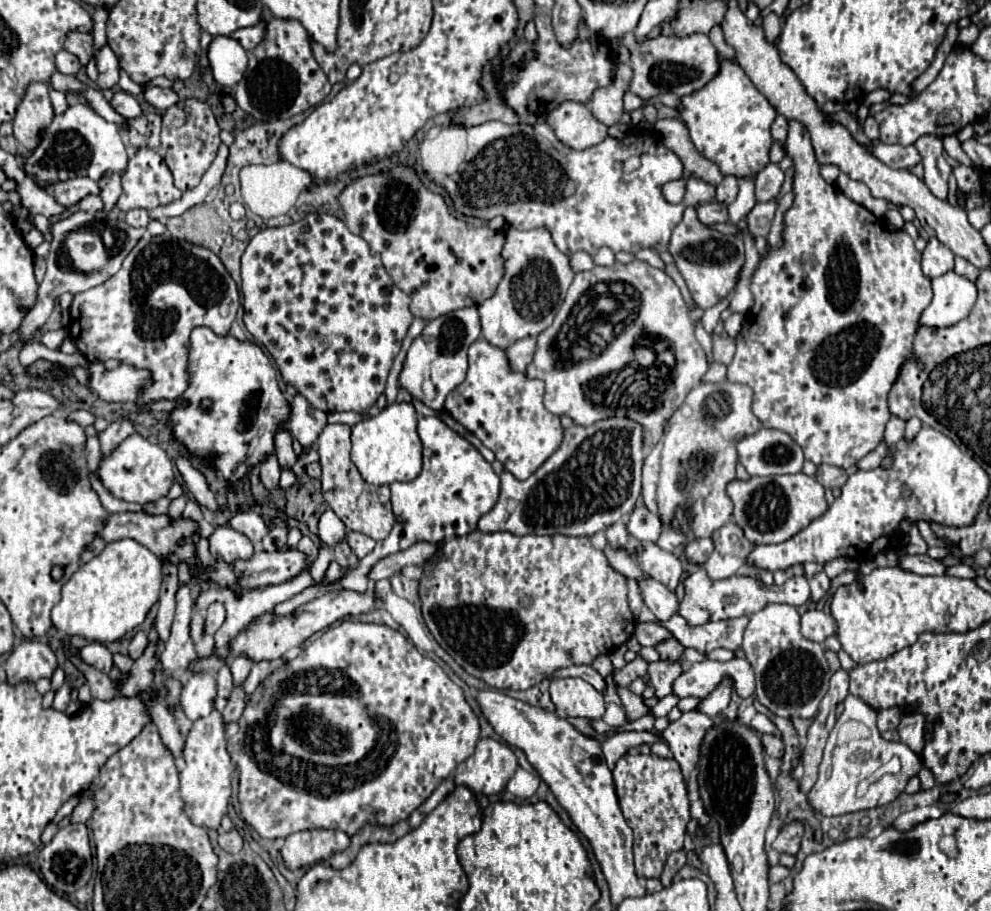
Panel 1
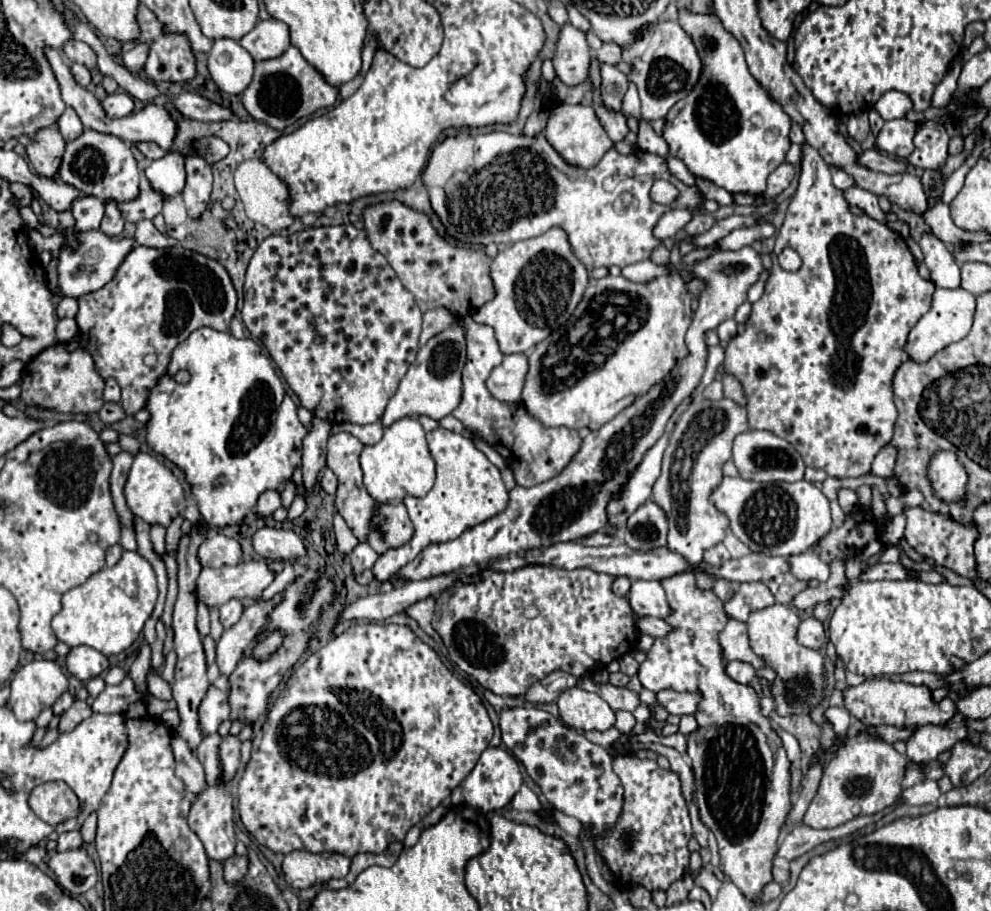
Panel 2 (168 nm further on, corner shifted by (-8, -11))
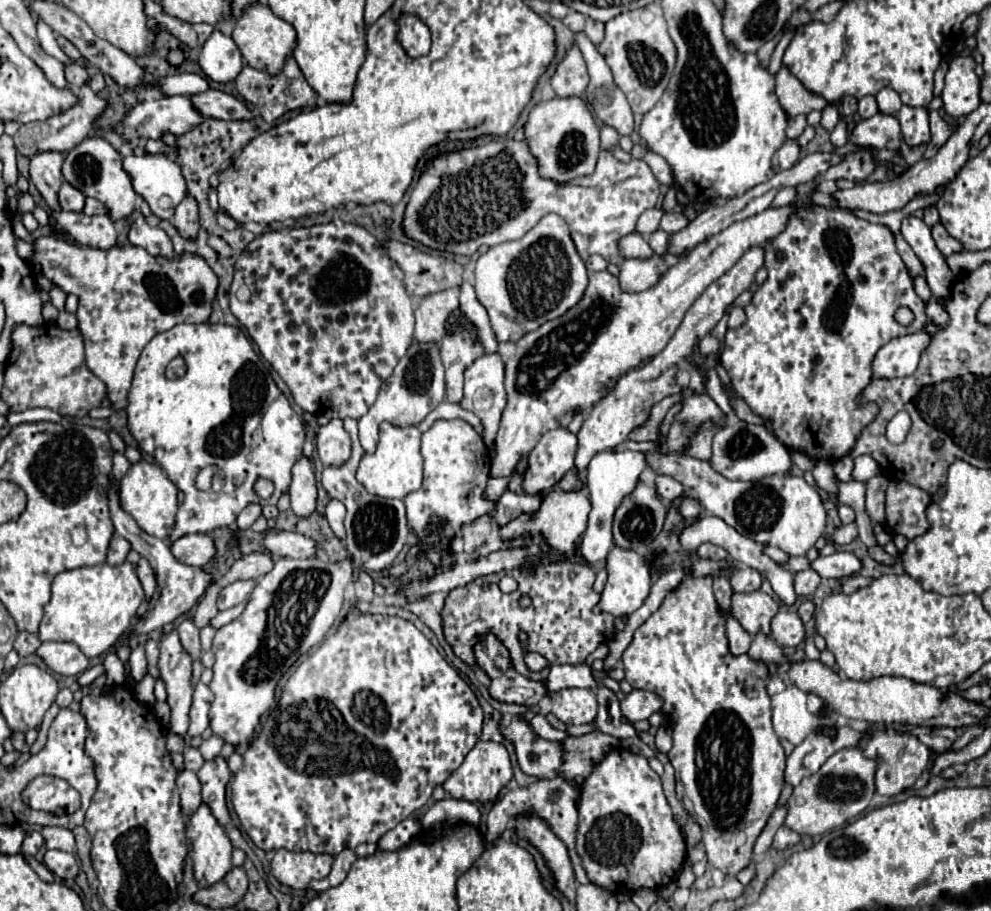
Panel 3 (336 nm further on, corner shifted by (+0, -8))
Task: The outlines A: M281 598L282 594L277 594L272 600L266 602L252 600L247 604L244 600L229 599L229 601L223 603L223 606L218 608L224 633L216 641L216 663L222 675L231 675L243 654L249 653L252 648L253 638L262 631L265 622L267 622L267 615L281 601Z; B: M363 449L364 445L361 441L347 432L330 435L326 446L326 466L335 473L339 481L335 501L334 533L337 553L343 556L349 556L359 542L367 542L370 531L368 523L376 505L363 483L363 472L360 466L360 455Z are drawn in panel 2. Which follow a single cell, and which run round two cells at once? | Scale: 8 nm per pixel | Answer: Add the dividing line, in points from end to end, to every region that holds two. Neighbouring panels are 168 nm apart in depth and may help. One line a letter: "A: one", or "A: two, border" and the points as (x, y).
A: two, border (245, 603), (238, 619), (224, 630)
B: two, border (336, 512), (348, 526), (359, 541)

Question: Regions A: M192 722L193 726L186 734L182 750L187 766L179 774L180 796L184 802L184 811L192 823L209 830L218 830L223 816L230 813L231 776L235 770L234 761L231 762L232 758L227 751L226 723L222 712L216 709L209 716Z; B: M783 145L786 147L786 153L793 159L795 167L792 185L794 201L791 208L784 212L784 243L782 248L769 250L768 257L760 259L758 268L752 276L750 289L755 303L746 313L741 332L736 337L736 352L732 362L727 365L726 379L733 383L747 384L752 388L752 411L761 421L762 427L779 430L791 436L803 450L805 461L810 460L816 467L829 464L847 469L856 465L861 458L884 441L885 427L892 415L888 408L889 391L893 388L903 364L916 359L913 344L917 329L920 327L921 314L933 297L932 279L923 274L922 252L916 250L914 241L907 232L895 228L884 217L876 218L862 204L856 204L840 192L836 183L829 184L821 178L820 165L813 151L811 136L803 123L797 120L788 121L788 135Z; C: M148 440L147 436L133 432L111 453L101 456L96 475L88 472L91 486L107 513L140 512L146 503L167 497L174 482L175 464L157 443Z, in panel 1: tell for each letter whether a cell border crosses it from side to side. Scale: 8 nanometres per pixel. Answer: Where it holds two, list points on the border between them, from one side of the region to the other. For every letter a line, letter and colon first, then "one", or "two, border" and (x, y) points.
A: one
B: one
C: two, border (96, 475), (113, 495), (142, 505)

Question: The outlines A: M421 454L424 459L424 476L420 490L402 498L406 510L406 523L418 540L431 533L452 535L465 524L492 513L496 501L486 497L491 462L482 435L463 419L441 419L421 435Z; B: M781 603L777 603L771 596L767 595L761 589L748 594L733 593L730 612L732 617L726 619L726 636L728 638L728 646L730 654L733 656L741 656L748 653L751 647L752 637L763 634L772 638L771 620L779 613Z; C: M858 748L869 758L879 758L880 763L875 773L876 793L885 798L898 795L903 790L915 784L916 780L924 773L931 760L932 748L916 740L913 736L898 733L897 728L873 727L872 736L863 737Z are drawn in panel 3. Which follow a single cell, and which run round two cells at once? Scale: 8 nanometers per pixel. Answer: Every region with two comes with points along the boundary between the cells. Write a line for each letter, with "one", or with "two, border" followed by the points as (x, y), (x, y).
A: one
B: two, border (732, 617), (741, 626), (752, 636)
C: one

